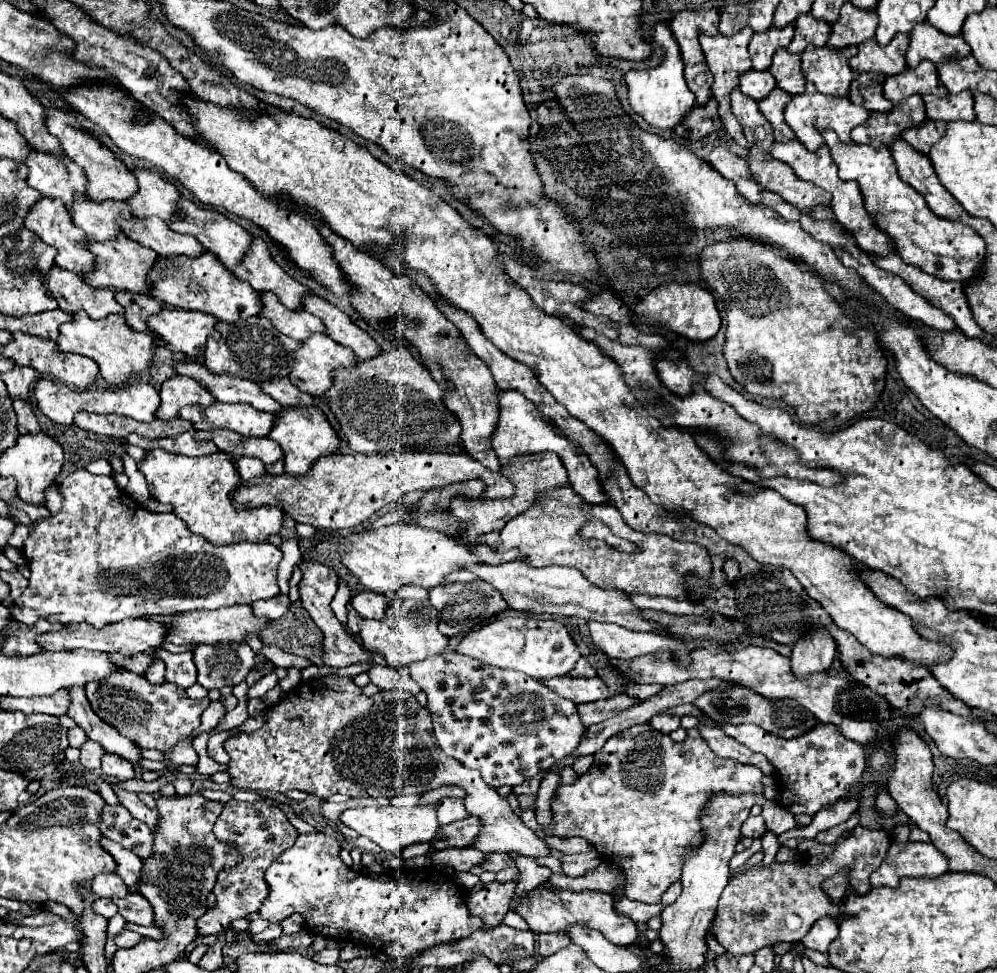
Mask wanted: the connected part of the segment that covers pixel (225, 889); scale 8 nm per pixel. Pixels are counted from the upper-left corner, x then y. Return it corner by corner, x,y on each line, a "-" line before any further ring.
229,800
223,806
223,812
215,822
213,832
219,840
225,840
231,846
235,846
243,854
243,860
235,868
225,868
219,872
217,884
213,888
217,906
207,910
197,920
197,936
221,934
221,930
225,930
235,918
243,918
245,914
257,912
269,892
269,886
263,878
265,870
277,856
281,856
287,848
291,848
297,838
297,830
289,824
281,808
269,808
267,804
261,802
239,802
239,800

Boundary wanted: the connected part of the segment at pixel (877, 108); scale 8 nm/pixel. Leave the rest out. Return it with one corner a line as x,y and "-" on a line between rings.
857,74
851,82
849,100
857,102
857,106
863,106
869,112
889,112
893,102
885,100
883,82
885,76
881,74

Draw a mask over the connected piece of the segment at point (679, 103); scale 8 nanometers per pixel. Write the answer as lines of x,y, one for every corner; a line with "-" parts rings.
657,24
653,28
653,42
667,50
665,62
659,68
627,72
627,76
625,76
627,100
633,108
633,112
639,114
649,126
661,128
661,130
671,130
677,124
681,124
685,114
689,114
689,108
695,106
695,98
693,98
693,92
687,88
685,78
683,78
683,62
681,62
679,46
677,46
671,30
665,24

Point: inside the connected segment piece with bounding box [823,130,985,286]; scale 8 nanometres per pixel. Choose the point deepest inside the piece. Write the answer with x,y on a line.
950,250

